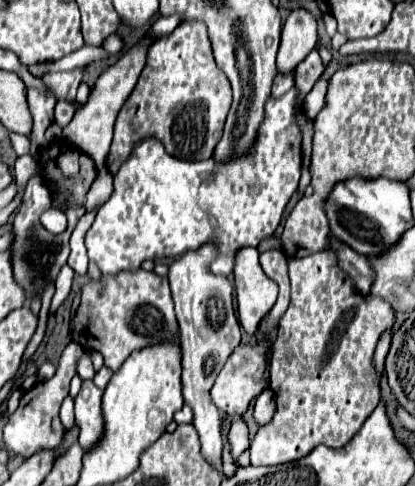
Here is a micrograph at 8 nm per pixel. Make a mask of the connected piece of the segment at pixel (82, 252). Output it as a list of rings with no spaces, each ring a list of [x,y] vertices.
[[[98,208],[88,210],[80,218],[78,226],[74,228],[74,232],[70,236],[70,258],[68,258],[68,266],[80,275],[87,273],[89,258],[87,256],[87,250],[84,248],[84,234],[92,226],[92,220],[96,218],[96,212],[98,212]]]

